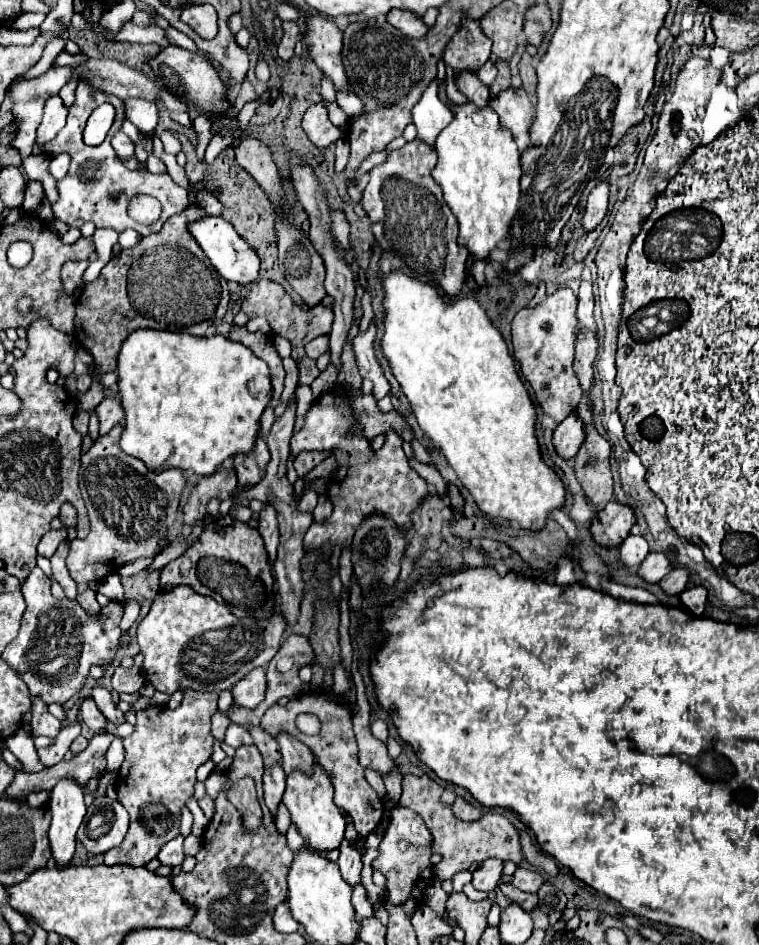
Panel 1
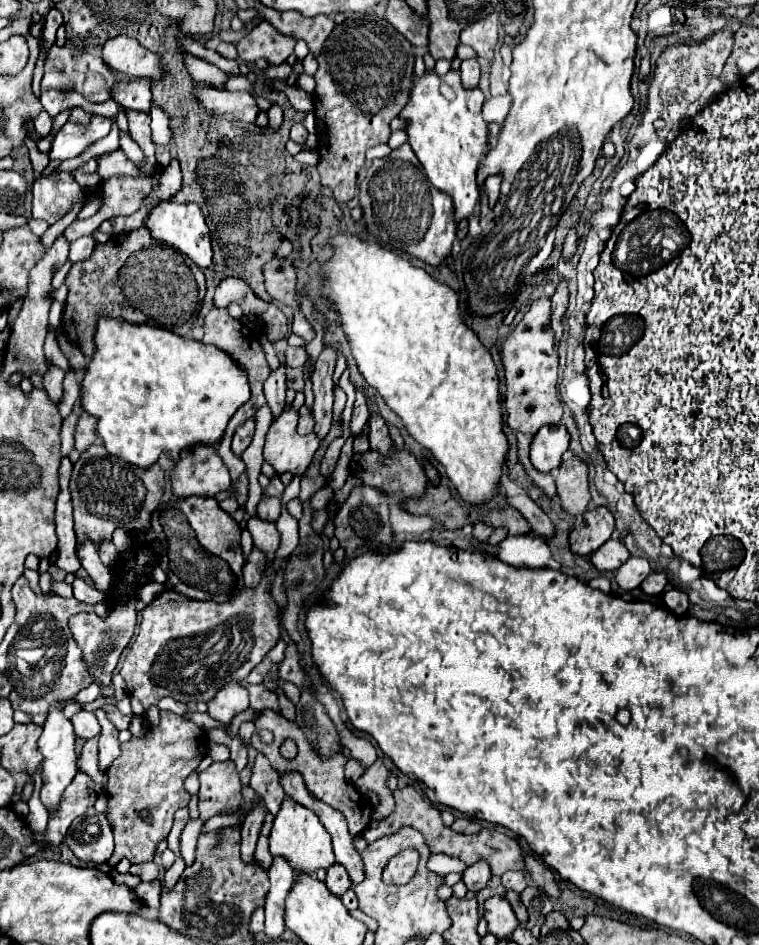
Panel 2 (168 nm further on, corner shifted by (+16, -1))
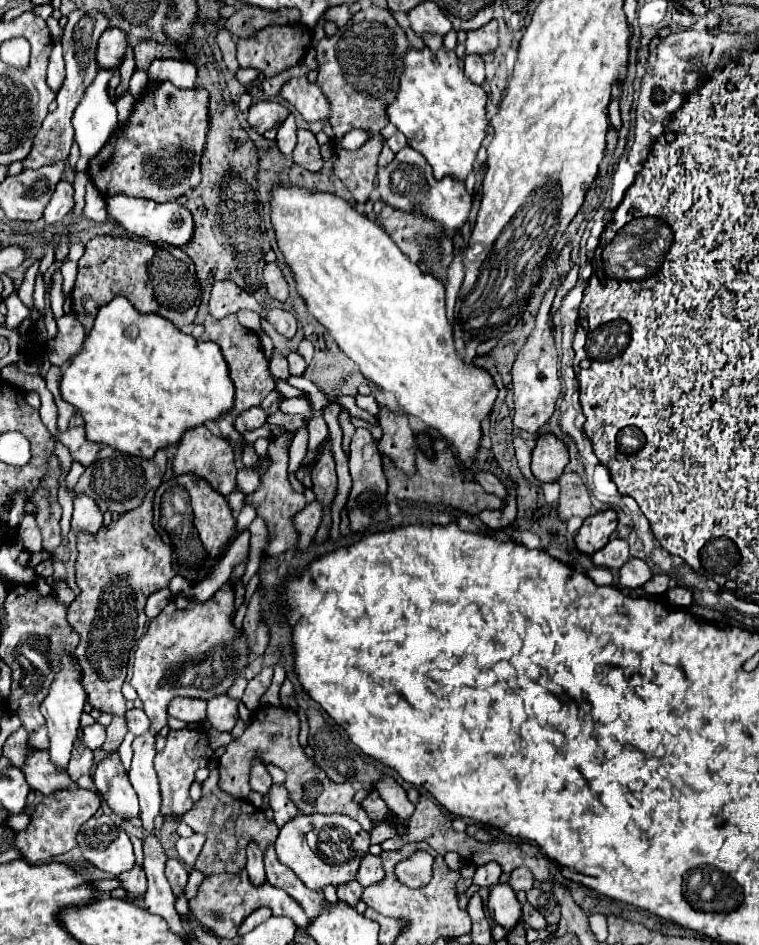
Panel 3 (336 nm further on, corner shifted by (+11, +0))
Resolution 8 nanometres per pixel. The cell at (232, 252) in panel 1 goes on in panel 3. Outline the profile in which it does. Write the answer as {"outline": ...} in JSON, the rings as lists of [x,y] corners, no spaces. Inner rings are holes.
{"outline":[[[117,195],[117,197],[109,197],[105,199],[107,203],[107,213],[129,233],[135,237],[143,237],[147,241],[153,243],[167,243],[167,245],[175,245],[179,249],[187,249],[191,239],[195,237],[195,223],[193,223],[193,215],[185,205],[179,205],[175,201],[167,201],[167,203],[155,203],[149,199],[135,199],[135,197],[125,197],[125,195]]]}

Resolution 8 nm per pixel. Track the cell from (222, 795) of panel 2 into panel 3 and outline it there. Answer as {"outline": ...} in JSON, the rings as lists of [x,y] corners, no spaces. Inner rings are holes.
{"outline":[[[259,707],[255,711],[253,723],[245,729],[245,733],[239,739],[231,741],[225,749],[225,753],[219,757],[219,773],[221,773],[219,787],[221,787],[221,791],[233,795],[235,799],[247,799],[247,795],[249,795],[249,765],[251,765],[251,759],[255,757],[255,751],[259,751],[263,763],[273,763],[273,765],[277,765],[279,769],[285,771],[285,775],[287,775],[285,787],[287,787],[293,803],[297,805],[297,809],[301,813],[347,815],[347,817],[359,821],[359,825],[365,831],[371,831],[371,827],[373,827],[371,819],[367,817],[363,807],[353,801],[355,789],[351,787],[351,783],[333,783],[315,765],[315,761],[305,755],[305,751],[298,740],[300,720],[297,717],[297,713],[291,711],[291,709]]]}

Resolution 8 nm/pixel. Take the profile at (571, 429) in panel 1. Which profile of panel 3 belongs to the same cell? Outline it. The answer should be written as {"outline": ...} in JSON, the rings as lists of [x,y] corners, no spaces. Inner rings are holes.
{"outline":[[[553,433],[539,435],[537,445],[533,449],[533,461],[531,461],[533,475],[543,483],[557,481],[567,463],[569,463],[567,445]]]}

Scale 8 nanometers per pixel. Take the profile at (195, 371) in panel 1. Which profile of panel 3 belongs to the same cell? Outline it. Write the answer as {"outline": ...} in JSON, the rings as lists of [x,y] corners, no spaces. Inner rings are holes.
{"outline":[[[115,297],[99,309],[85,349],[77,353],[63,371],[61,395],[81,411],[87,439],[105,443],[127,455],[151,459],[159,449],[179,445],[187,429],[215,421],[233,409],[235,387],[227,369],[217,343],[197,341],[173,327],[167,319],[153,313],[143,315],[125,297]]]}

